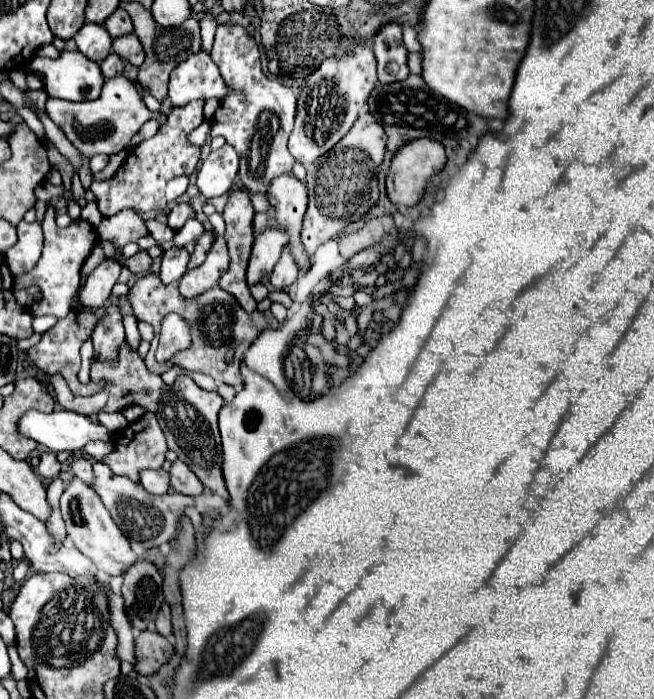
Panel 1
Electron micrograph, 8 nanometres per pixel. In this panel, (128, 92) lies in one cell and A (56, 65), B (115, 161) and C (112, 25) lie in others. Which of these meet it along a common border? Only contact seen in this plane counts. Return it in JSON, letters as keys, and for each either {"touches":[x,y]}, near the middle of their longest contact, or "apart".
{"A":{"touches":[80,101]},"B":{"touches":[116,152]},"C":"apart"}

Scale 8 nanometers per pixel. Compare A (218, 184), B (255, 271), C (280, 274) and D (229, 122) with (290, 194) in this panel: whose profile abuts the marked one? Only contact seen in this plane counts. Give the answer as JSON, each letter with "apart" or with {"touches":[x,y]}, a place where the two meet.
{"A":"apart","B":{"touches":[279,226]},"C":{"touches":[294,256]},"D":{"touches":[273,177]}}

